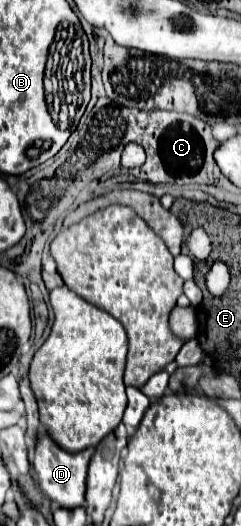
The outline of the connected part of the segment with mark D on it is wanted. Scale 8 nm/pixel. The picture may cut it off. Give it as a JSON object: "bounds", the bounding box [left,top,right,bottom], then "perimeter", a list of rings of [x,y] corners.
{"bounds":[33,434,95,508],"perimeter":[[[49,434],[37,436],[35,450],[33,450],[33,468],[37,470],[37,484],[39,488],[55,500],[63,508],[77,508],[85,504],[85,480],[87,480],[87,466],[91,456],[95,454],[95,448],[85,448],[81,452],[67,452],[59,448]]]}

